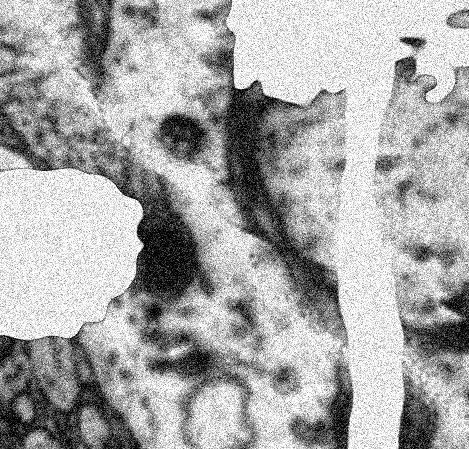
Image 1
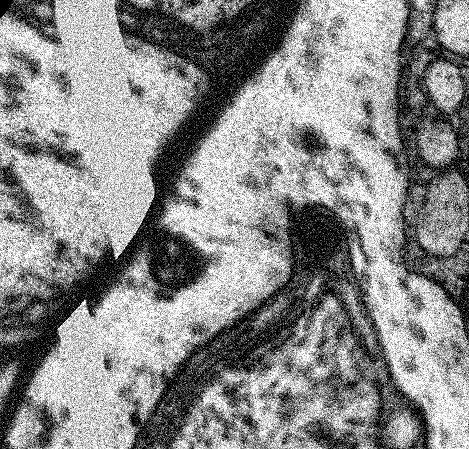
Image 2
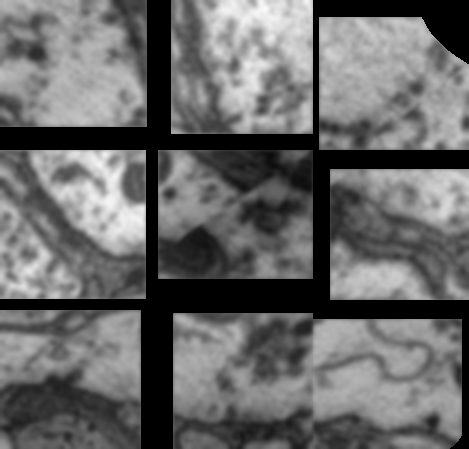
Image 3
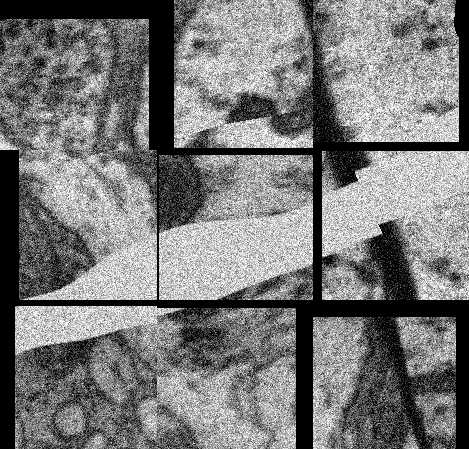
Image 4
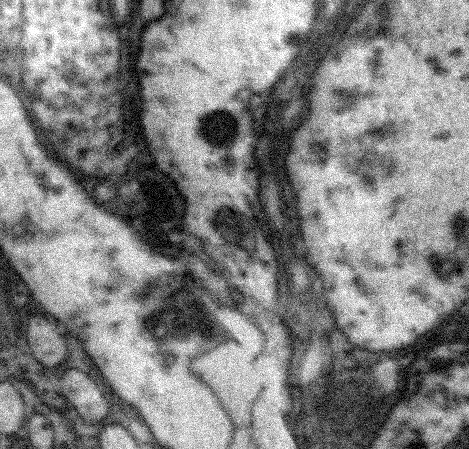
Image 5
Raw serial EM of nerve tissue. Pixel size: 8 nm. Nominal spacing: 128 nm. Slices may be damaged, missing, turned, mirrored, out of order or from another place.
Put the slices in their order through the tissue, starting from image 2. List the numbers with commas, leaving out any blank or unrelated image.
2, 1, 4, 3, 5

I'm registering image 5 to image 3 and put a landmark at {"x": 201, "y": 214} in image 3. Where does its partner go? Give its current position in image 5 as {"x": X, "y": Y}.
{"x": 227, "y": 200}

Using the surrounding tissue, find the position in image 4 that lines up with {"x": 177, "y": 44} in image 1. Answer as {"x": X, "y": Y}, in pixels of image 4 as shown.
{"x": 286, "y": 26}

